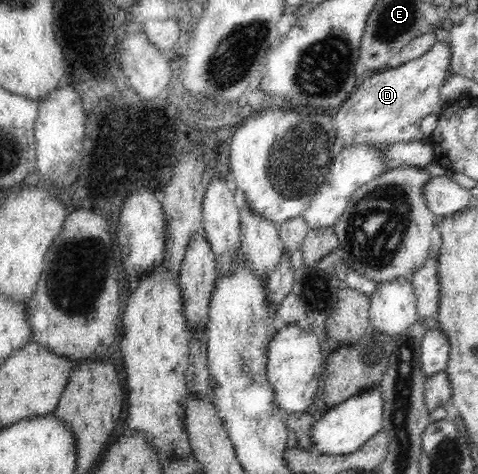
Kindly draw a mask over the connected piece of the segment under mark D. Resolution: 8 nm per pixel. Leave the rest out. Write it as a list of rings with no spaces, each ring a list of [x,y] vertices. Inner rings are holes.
[[[438,41],[422,57],[369,74],[355,92],[333,111],[336,137],[342,147],[365,143],[389,147],[394,143],[429,142],[429,138],[423,139],[420,123],[429,113],[439,115],[445,109],[440,89],[450,63],[449,44]]]

